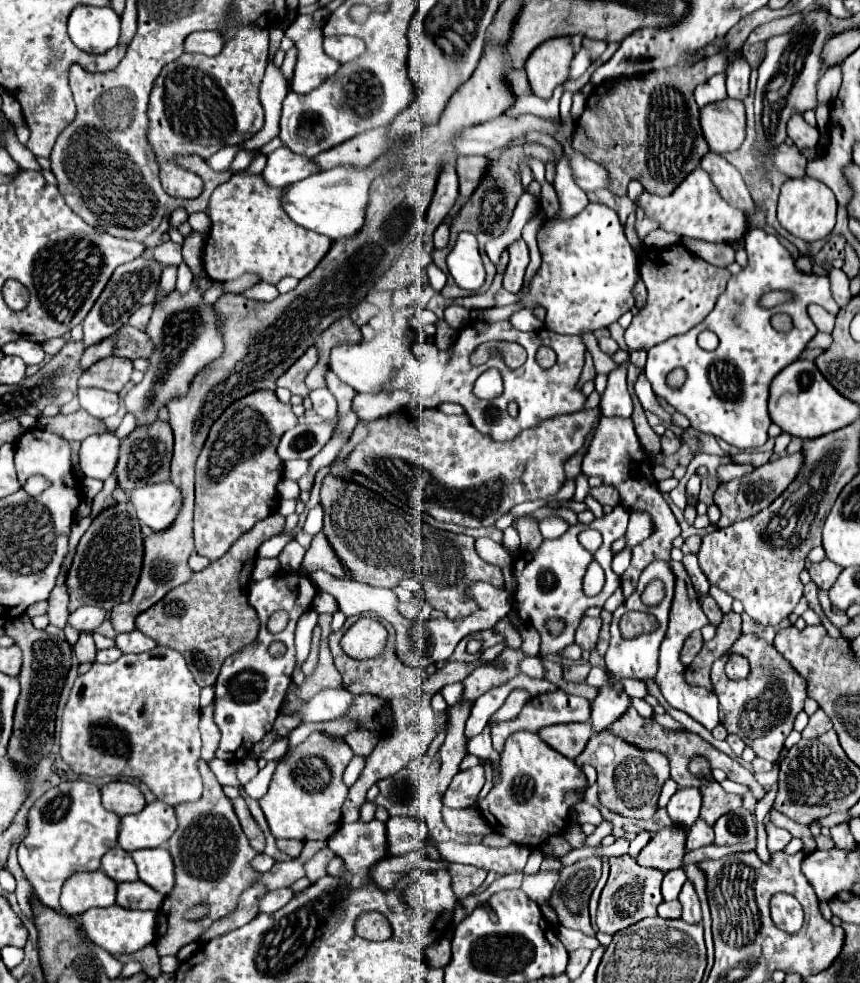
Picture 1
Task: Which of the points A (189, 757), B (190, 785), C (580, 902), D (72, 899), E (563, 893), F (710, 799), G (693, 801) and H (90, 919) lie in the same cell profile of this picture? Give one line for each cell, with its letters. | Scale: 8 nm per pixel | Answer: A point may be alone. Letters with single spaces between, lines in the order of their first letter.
A B
C E
D
F
G
H

